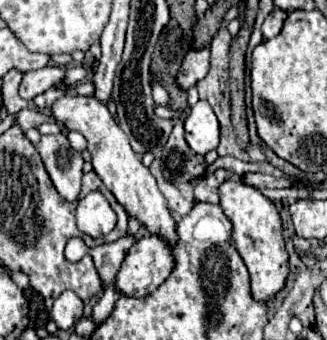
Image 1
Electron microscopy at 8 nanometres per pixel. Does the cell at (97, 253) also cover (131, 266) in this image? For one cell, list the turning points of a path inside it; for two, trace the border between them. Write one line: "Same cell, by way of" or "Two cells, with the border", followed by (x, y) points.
Two cells, with the border (112, 286), (122, 266), (122, 261), (127, 256), (128, 249), (131, 249), (132, 245), (137, 241)

